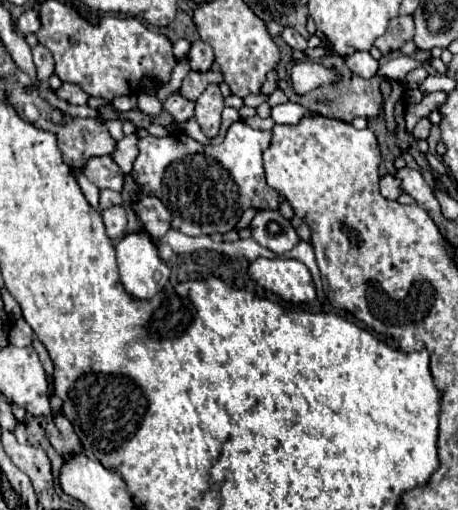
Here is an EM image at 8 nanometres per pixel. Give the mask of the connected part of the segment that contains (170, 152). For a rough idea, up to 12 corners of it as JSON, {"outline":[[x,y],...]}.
{"outline":[[235,121],[219,145],[185,131],[139,139],[131,175],[185,235],[227,233],[279,209]]}

